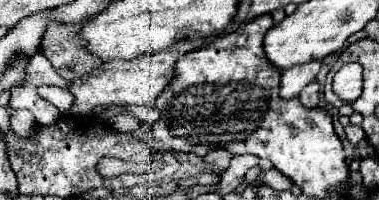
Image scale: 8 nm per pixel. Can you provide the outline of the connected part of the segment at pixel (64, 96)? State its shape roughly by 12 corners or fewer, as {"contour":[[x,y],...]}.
{"contour":[[40,86],[38,96],[52,102],[60,112],[68,112],[74,98],[68,90]]}

